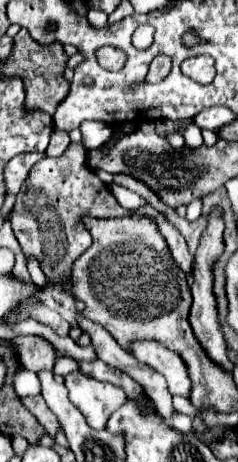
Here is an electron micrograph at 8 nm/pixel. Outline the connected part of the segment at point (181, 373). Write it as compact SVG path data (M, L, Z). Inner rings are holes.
M138 341L136 345L132 345L130 353L138 361L146 363L148 367L154 367L160 375L164 375L168 381L168 391L172 395L190 397L190 377L188 377L186 365L180 359L180 355L176 355L152 341Z

